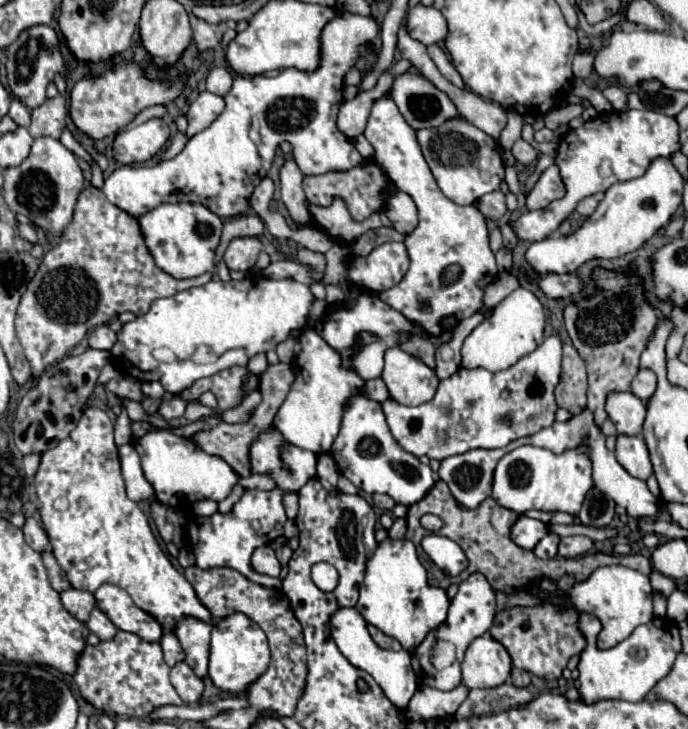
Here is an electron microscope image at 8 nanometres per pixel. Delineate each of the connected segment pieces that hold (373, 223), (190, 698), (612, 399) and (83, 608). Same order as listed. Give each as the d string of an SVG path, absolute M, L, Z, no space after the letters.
M334 197L334 201L328 207L318 207L306 201L308 211L312 213L318 227L322 227L330 237L338 239L344 245L352 245L362 233L378 227L388 227L390 221L382 211L372 213L364 221L354 221L346 203L340 197Z
M184 661L182 663L176 663L172 667L170 679L172 679L172 685L174 685L176 693L180 695L180 699L186 705L194 705L198 701L198 697L202 695L202 691L204 691L202 679L198 679L194 675L194 671L190 671L190 667Z
M612 391L606 397L606 413L620 435L640 435L646 405L630 391Z
M66 589L60 593L62 605L70 615L74 615L78 621L88 621L90 611L96 607L96 599L90 591L80 591L80 589Z

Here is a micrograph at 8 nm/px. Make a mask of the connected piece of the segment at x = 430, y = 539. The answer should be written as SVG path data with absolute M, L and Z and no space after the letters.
M431 533L421 541L420 545L428 557L438 565L438 569L442 569L450 577L460 575L468 567L464 551L448 537Z

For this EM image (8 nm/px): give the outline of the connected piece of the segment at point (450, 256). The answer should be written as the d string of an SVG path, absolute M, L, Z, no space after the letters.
M378 99L372 105L364 137L376 151L374 161L400 191L406 191L414 199L420 217L418 227L404 241L410 255L410 269L396 287L384 291L380 297L410 321L418 323L426 333L440 335L442 317L456 315L462 321L476 311L484 311L484 289L498 275L496 259L488 245L486 219L476 205L460 207L442 195L418 147L416 131L404 121L392 99Z

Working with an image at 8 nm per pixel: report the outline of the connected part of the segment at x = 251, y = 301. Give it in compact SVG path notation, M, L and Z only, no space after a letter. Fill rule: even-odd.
M246 277L242 281L208 281L202 287L180 291L178 295L156 299L146 315L126 323L118 333L118 341L112 347L114 363L126 367L126 371L138 381L160 381L162 387L178 395L190 389L194 381L210 377L222 369L240 365L246 367L248 359L256 353L268 353L282 343L292 329L304 329L312 293L308 285L292 279L256 279ZM208 345L216 355L234 349L234 361L214 361L198 365L190 359L196 347ZM158 349L168 349L166 361L156 359Z

